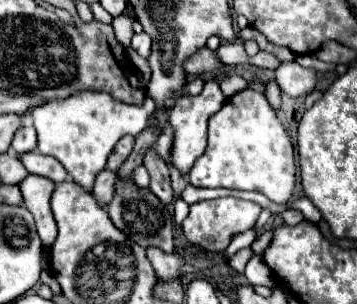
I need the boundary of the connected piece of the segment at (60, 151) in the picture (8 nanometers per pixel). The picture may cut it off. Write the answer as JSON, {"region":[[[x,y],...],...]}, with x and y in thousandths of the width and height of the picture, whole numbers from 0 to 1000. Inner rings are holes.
{"region":[[[244,296],[182,329],[143,329],[132,342],[115,342],[87,362],[87,382],[109,447],[109,500],[154,513],[204,586],[204,599],[255,632],[261,592],[277,566],[294,559],[300,513],[311,507],[333,454],[345,454],[350,441],[384,447],[395,428],[406,428],[429,362],[434,342],[417,316],[395,349],[367,349],[317,329],[294,303]]]}

